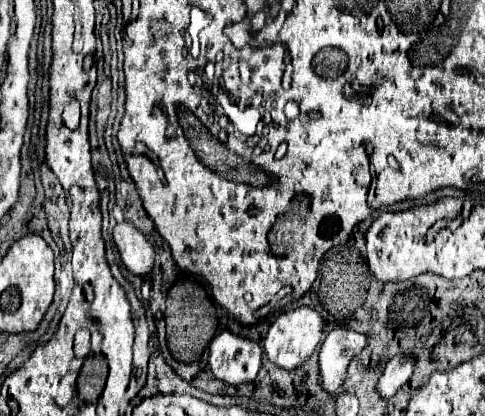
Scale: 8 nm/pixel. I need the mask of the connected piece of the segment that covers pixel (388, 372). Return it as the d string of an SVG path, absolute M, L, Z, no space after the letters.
M397 355L397 357L389 359L387 365L383 367L383 375L379 377L379 381L375 385L375 391L379 393L379 397L383 397L383 399L393 397L409 381L413 367L415 367L415 361L407 355Z

